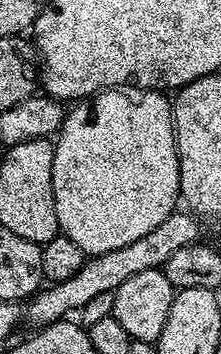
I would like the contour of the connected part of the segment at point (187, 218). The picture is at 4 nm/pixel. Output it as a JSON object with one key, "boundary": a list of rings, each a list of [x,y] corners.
{"boundary":[[[175,211],[168,215],[168,219],[164,219],[164,223],[160,223],[160,227],[156,227],[156,231],[148,231],[148,235],[128,243],[128,247],[116,247],[116,251],[104,251],[95,257],[87,256],[84,267],[80,267],[80,271],[76,271],[72,279],[47,284],[34,294],[24,309],[25,324],[34,325],[35,330],[48,327],[77,314],[91,299],[96,299],[96,295],[115,293],[120,283],[132,279],[132,275],[140,275],[140,271],[162,269],[166,260],[175,251],[180,251],[180,247],[199,244],[201,237],[198,236],[201,235],[202,229],[198,224],[200,221],[195,214],[189,211]]]}

